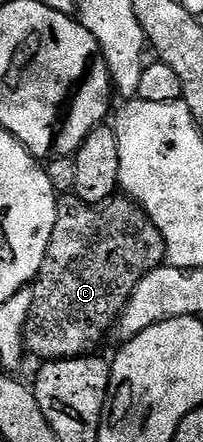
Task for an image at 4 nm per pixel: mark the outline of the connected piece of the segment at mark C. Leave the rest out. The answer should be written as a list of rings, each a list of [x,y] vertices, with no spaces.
[[[74,195],[58,198],[57,223],[53,223],[53,235],[47,248],[41,271],[33,282],[33,307],[29,307],[29,319],[25,323],[23,344],[26,352],[43,357],[44,362],[62,361],[65,357],[90,354],[114,330],[129,295],[149,275],[149,271],[164,264],[167,244],[161,231],[149,219],[149,215],[126,195],[116,195],[99,205],[90,205]]]

